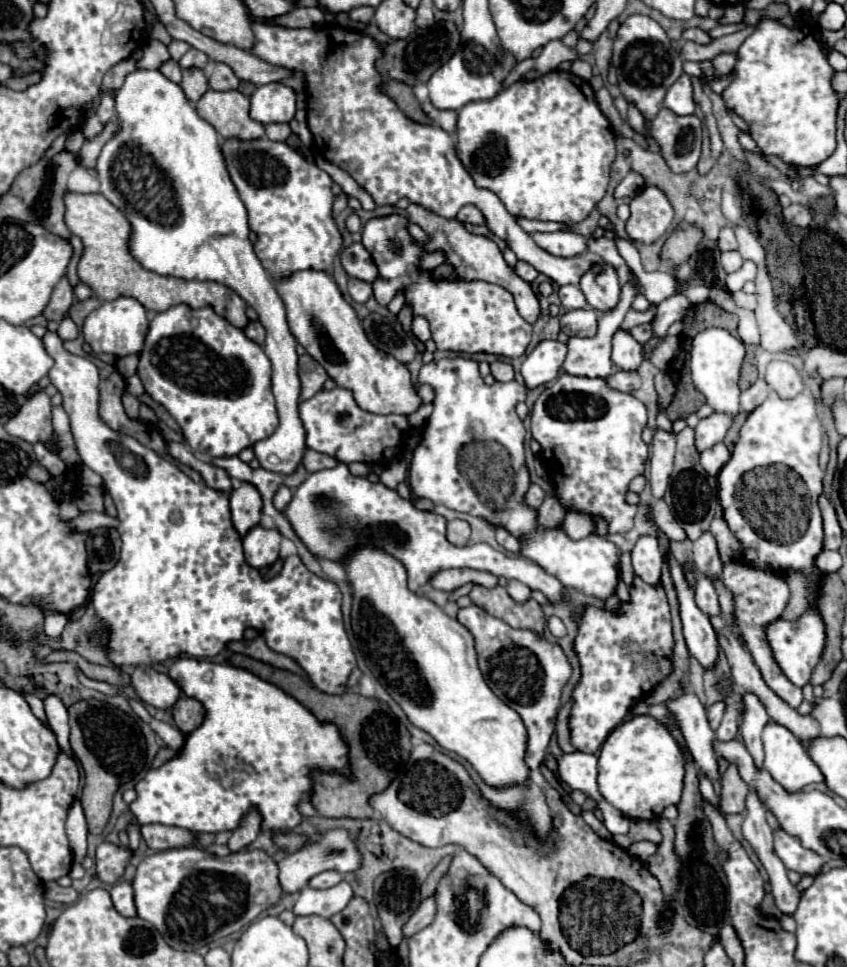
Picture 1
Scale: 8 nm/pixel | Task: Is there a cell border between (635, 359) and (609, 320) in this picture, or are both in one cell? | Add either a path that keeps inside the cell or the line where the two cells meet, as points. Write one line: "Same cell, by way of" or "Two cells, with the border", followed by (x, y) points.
Two cells, with the border (614, 369), (614, 364), (611, 358), (612, 339), (614, 333), (616, 333), (616, 331), (621, 328)

